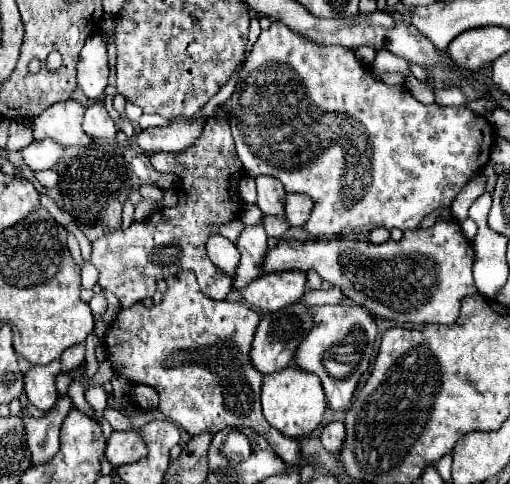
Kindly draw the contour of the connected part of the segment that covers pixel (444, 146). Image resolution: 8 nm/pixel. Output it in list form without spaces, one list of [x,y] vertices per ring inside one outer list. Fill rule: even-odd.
[[[272,22],[268,30],[262,30],[256,44],[252,46],[244,66],[238,72],[238,84],[230,98],[230,126],[232,136],[236,140],[236,152],[244,164],[244,170],[248,176],[274,176],[278,178],[286,192],[304,192],[312,198],[314,206],[310,212],[308,222],[304,224],[304,230],[318,238],[318,236],[346,236],[352,232],[372,230],[376,226],[384,226],[388,230],[400,228],[400,230],[414,230],[420,226],[422,218],[428,214],[438,214],[438,218],[450,218],[450,204],[456,198],[456,194],[466,186],[466,182],[476,176],[486,162],[490,160],[490,148],[494,144],[494,130],[490,122],[478,114],[474,114],[470,108],[456,108],[456,106],[440,106],[440,104],[420,104],[404,86],[388,86],[382,80],[378,80],[372,74],[372,68],[368,64],[362,64],[356,60],[354,52],[344,46],[322,46],[316,42],[310,42],[308,38],[300,36],[298,32],[292,32],[282,22]]]

